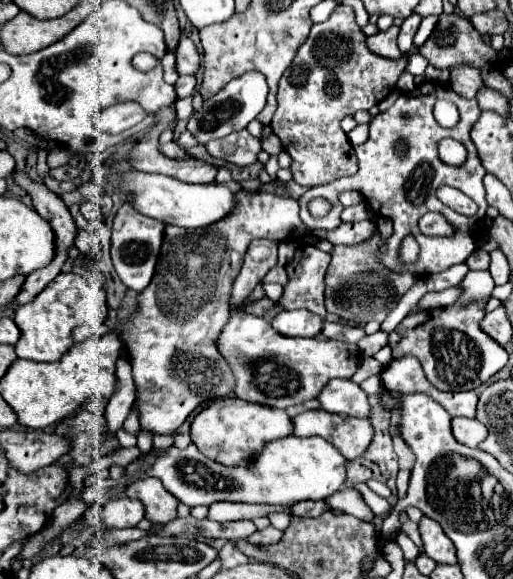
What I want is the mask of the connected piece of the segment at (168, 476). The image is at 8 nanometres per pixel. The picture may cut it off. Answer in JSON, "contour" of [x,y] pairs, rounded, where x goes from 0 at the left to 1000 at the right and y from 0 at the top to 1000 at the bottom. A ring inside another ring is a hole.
{"contour":[[[563,751],[556,758],[540,758],[517,769],[517,775],[505,782],[505,789],[485,807],[454,807],[442,810],[439,803],[423,803],[423,796],[400,789],[388,782],[388,775],[372,765],[365,775],[329,772],[322,779],[306,779],[306,786],[287,789],[287,800],[294,803],[283,824],[310,824],[329,851],[337,851],[349,865],[357,865],[368,876],[380,872],[411,872],[419,865],[470,865],[470,869],[517,869],[517,872],[571,872],[583,865],[622,865],[637,862],[653,848],[661,848],[676,827],[673,800],[676,793],[661,782],[661,775],[626,758],[626,755],[575,755]]]}

